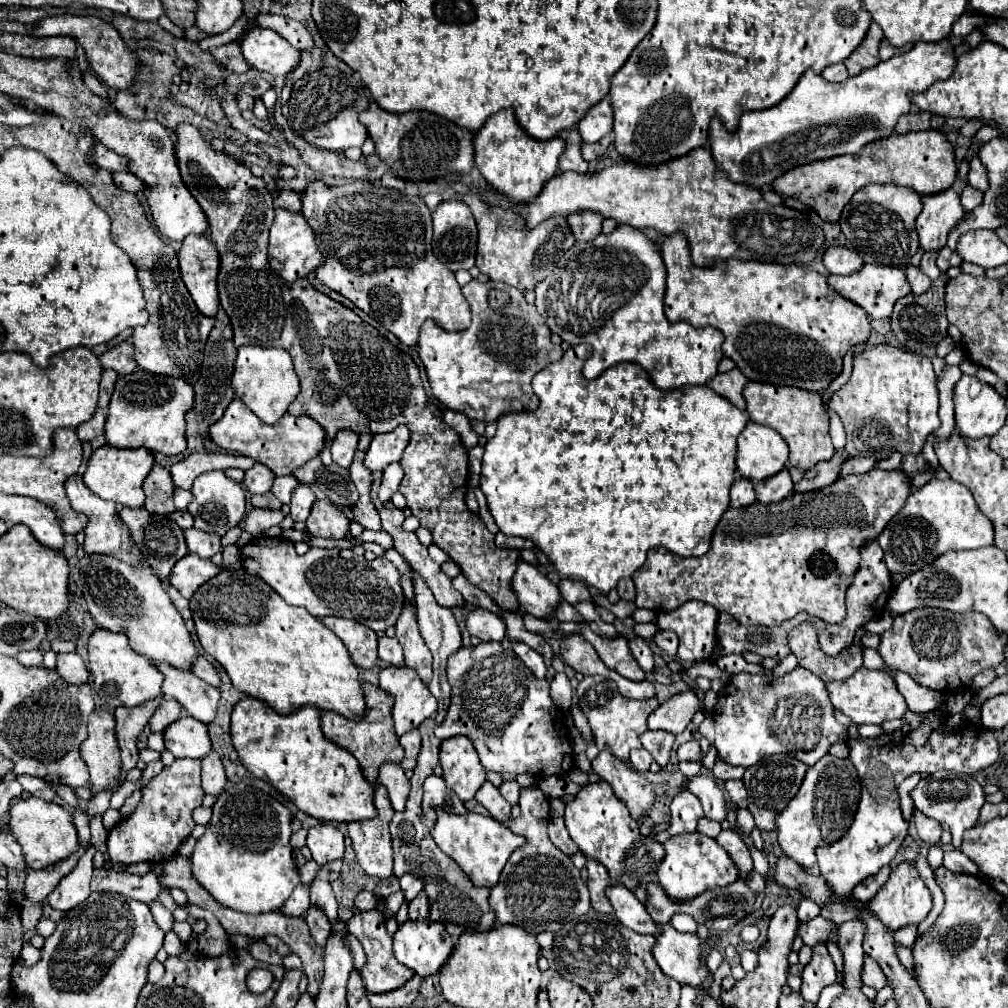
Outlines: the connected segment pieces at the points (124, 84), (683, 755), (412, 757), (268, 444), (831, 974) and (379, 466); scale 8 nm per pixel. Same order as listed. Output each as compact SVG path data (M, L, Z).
M73 14L43 18L43 20L39 20L39 22L35 22L31 26L31 34L39 36L39 38L69 34L83 48L91 70L99 76L99 80L105 86L115 88L115 90L123 90L123 88L129 88L133 84L133 78L137 74L137 58L135 58L133 52L129 52L129 48L125 46L125 42L117 34L117 30L109 22L105 22L101 18L95 18L95 16L73 16Z
M689 740L679 746L679 760L689 760L689 762L703 762L703 752L697 740Z
M413 730L413 732L407 732L405 736L399 738L403 750L405 750L405 758L401 760L401 768L403 770L413 770L415 764L417 764L417 756L419 756L419 750L421 750L421 736L419 736L419 730Z
M235 398L225 410L225 416L217 424L213 424L213 428L209 428L209 436L219 448L231 450L235 454L249 456L255 462L261 462L271 472L275 472L275 476L291 474L295 468L315 458L327 442L325 430L315 420L309 420L309 416L283 414L283 418L277 424L269 426L269 424L263 424L239 398Z
M819 944L813 948L813 960L811 964L805 966L803 970L803 984L801 984L801 994L805 1000L809 1002L817 1002L819 1000L819 994L825 986L829 984L835 984L837 982L837 968L827 952L827 946Z
M399 424L393 432L375 434L369 452L365 456L365 466L371 472L375 472L375 470L383 470L391 462L399 462L407 442L409 442L409 430L405 424Z

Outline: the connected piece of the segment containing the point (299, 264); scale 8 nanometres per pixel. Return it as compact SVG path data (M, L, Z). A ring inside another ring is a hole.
M283 208L275 210L275 222L271 226L271 236L269 236L269 264L273 270L279 272L279 276L287 282L295 282L299 278L309 276L309 272L317 270L325 258L315 246L315 236L307 220L299 212L289 212Z

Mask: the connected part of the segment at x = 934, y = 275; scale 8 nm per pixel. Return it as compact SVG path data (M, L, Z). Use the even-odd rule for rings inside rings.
M929 252L929 256L923 256L921 258L921 264L919 264L919 268L931 278L931 282L935 282L937 278L939 278L939 268L935 266L935 256L937 256L937 252Z

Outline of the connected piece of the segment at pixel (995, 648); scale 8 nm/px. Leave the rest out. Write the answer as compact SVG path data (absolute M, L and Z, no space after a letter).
M917 608L893 618L893 628L881 634L879 654L889 668L909 674L919 684L937 692L955 692L969 686L975 674L997 668L1005 660L1005 644L1007 640L997 634L987 616Z

